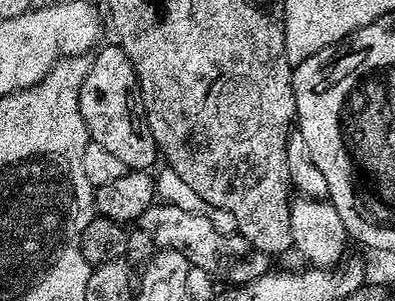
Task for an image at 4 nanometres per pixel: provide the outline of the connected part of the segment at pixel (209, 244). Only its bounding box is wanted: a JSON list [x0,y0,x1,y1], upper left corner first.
[138,202,270,284]

